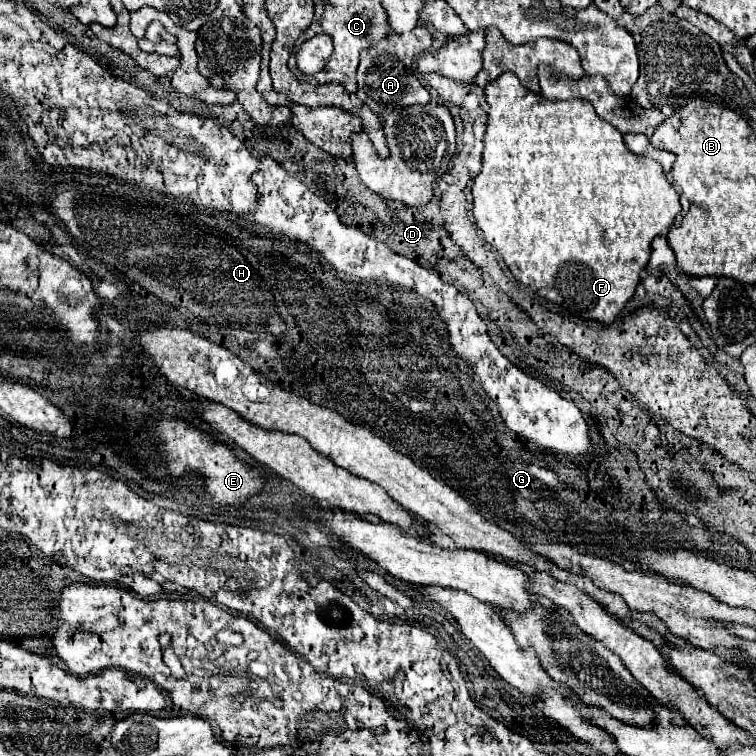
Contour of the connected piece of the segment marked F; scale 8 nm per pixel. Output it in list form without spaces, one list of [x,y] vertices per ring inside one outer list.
[[[505,72],[495,82],[487,84],[485,96],[489,102],[489,116],[487,116],[487,130],[483,140],[485,144],[483,168],[473,184],[473,216],[481,232],[485,234],[485,240],[501,252],[501,258],[505,260],[511,274],[521,284],[531,288],[537,296],[545,300],[553,300],[553,304],[563,306],[567,312],[583,320],[615,320],[625,308],[625,304],[631,300],[631,296],[635,294],[637,284],[641,282],[641,272],[649,262],[653,238],[661,236],[667,228],[671,228],[677,212],[681,212],[679,194],[667,182],[661,164],[657,160],[641,158],[627,152],[627,146],[623,144],[623,136],[609,122],[601,120],[587,100],[561,100],[561,102],[543,100],[539,94],[523,88],[519,78],[511,72]]]

